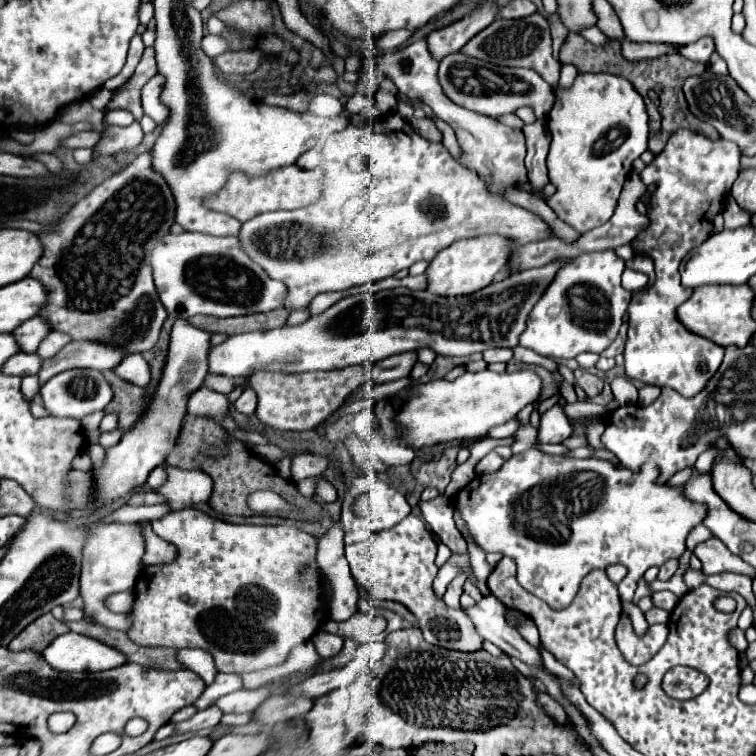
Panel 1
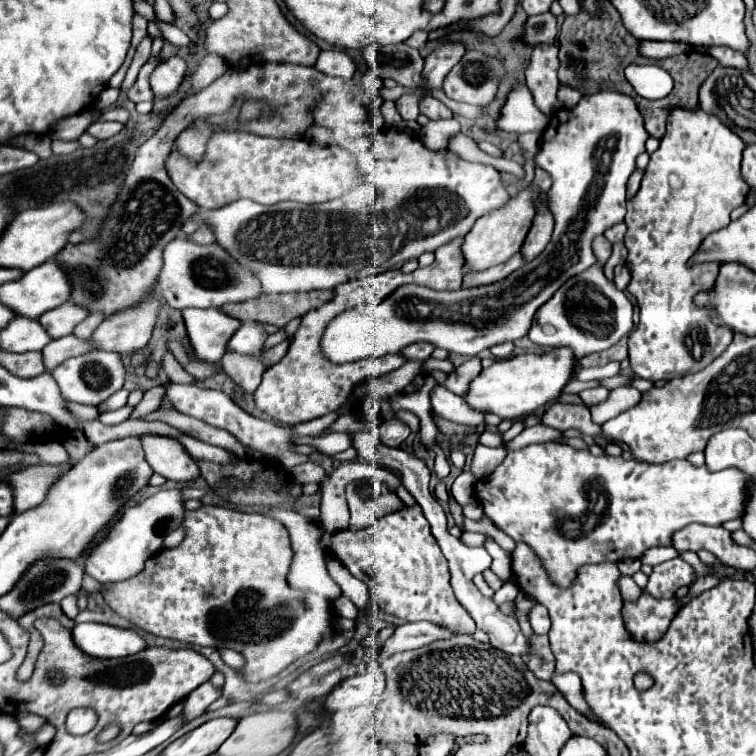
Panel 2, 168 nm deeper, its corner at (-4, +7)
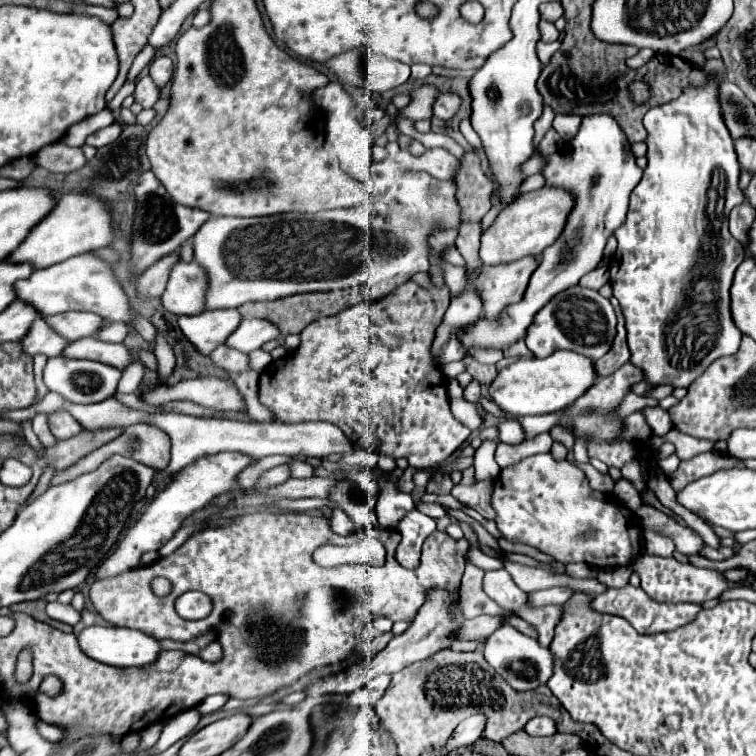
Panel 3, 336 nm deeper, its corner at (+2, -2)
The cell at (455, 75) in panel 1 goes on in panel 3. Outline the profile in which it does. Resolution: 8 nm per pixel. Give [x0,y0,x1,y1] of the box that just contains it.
[434,90,462,120]

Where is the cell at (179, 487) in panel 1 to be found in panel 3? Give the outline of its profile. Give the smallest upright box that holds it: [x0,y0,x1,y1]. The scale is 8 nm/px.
[50,424,170,486]

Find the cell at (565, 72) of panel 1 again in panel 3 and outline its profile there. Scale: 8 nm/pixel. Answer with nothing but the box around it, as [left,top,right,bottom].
[554,114,580,140]

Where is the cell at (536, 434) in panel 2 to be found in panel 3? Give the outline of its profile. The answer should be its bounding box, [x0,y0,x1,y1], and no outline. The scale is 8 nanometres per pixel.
[574,460,614,494]

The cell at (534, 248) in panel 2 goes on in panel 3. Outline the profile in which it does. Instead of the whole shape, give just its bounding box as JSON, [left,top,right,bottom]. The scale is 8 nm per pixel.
[476,256,538,318]

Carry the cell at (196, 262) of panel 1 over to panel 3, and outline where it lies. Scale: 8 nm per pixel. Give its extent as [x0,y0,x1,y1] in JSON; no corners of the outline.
[162,260,208,316]

